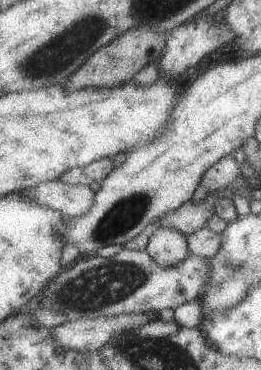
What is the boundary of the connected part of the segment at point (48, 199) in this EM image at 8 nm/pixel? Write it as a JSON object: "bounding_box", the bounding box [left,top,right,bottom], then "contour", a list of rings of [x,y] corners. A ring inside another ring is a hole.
{"bounding_box":[21,178,94,217],"contour":[[[58,178],[29,187],[21,193],[65,217],[84,215],[94,203],[94,193],[87,185],[68,185]]]}

